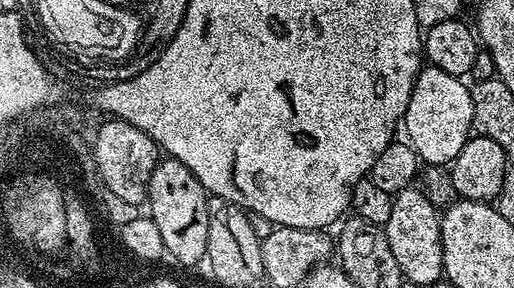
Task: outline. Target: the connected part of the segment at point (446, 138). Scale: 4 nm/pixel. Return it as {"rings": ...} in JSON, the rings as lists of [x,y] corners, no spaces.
{"rings":[[[425,64],[417,72],[410,103],[404,112],[402,137],[424,165],[451,166],[473,132],[472,90],[464,84],[461,78],[446,75],[446,71],[433,65]]]}

